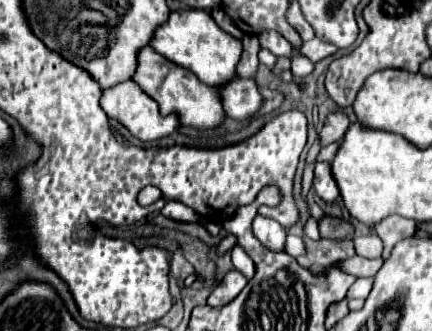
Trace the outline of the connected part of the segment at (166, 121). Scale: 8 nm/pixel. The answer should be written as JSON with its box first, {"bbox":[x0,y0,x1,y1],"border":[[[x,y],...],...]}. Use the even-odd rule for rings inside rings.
{"bbox":[100,80,180,140],"border":[[[128,80],[128,82],[122,82],[122,84],[116,84],[112,86],[110,90],[104,90],[102,98],[100,98],[100,106],[102,110],[106,112],[108,118],[120,122],[132,136],[136,136],[138,140],[158,140],[158,138],[164,138],[168,134],[172,134],[180,124],[178,124],[178,118],[176,116],[160,116],[160,110],[158,110],[158,102],[152,100],[142,88],[138,88],[138,84],[134,84],[134,80]]]}

